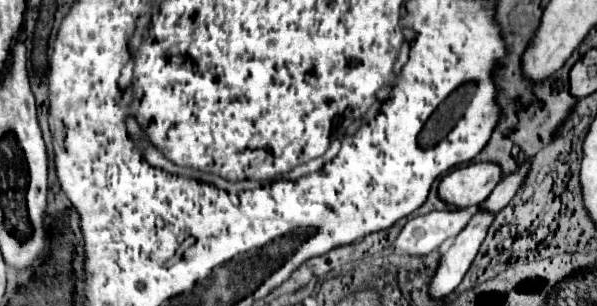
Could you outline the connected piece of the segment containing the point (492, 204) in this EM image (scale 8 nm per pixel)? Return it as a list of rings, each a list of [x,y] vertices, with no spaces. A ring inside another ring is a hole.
[[[528,162],[528,164],[522,164],[522,166],[518,168],[518,172],[506,176],[506,178],[494,188],[494,192],[478,206],[478,210],[490,212],[490,214],[498,214],[498,212],[512,200],[512,196],[518,192],[520,184],[524,182],[524,178],[526,178],[526,174],[528,174],[528,168],[530,168],[530,162]]]

